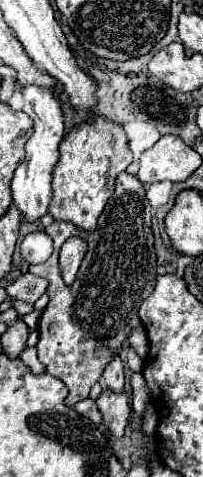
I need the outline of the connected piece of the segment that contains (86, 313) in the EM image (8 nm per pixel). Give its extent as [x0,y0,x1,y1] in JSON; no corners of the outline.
[29,171,157,407]

